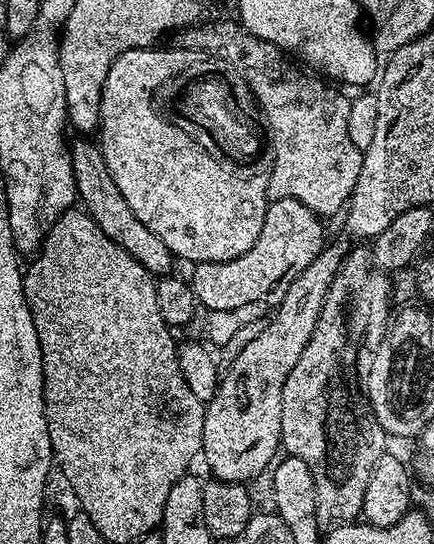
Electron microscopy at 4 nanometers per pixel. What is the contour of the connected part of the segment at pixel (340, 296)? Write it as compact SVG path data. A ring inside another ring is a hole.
M352 249L343 260L343 267L337 272L327 293L317 328L301 352L301 360L289 372L281 396L282 449L292 458L305 460L309 472L313 472L313 484L317 496L317 516L320 527L346 526L356 521L363 513L365 487L369 485L369 475L373 464L388 449L388 435L384 434L381 424L377 424L371 403L361 389L361 374L355 371L359 362L359 346L374 348L381 344L387 331L389 315L392 313L391 290L393 284L376 274L375 263L371 261L366 249Z

